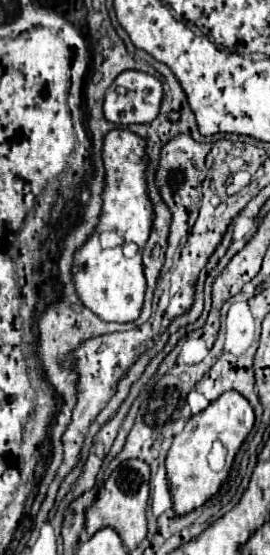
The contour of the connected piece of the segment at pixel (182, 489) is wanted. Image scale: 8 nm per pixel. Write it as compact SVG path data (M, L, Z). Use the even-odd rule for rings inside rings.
M226 391L220 395L220 399L212 401L202 413L190 417L184 425L184 429L174 437L172 447L166 453L166 475L168 475L168 485L170 485L170 495L174 503L174 511L178 517L188 515L190 511L202 507L208 499L212 499L220 487L226 483L228 473L232 469L234 457L238 449L242 447L244 439L254 427L254 411L250 403L236 391ZM220 441L228 455L226 455L226 467L220 473L214 473L208 465L208 453L212 449L212 443Z

